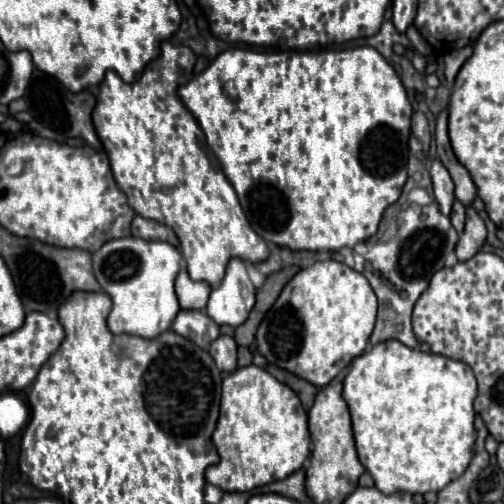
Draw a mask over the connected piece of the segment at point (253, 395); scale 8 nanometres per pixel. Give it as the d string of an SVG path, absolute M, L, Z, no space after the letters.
M248 365L230 373L222 383L222 401L220 401L220 419L212 435L212 441L218 449L220 463L206 469L206 481L228 493L252 491L266 483L286 479L298 471L306 457L310 455L310 433L308 433L308 415L302 407L298 395L284 383L276 381L266 369Z

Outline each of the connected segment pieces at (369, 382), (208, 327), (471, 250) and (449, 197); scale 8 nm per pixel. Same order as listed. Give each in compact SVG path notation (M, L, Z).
M394 339L374 345L368 353L362 353L352 361L350 373L344 377L344 401L350 407L354 441L360 463L372 475L376 487L390 495L394 491L428 493L442 491L450 481L458 479L470 459L474 457L474 399L476 379L470 367L462 361L454 361L444 355L424 353L410 349Z
M180 311L172 323L172 329L184 339L198 343L202 349L206 349L206 343L212 343L220 335L220 327L204 311Z
M468 205L466 207L466 227L456 245L458 261L470 259L482 247L484 241L486 241L486 225L484 225L482 217L476 213L476 209L472 205Z
M440 159L432 161L430 175L432 175L432 183L434 183L434 199L438 201L440 211L444 215L450 215L450 209L454 203L454 183L452 183L450 173L446 171L446 167Z

